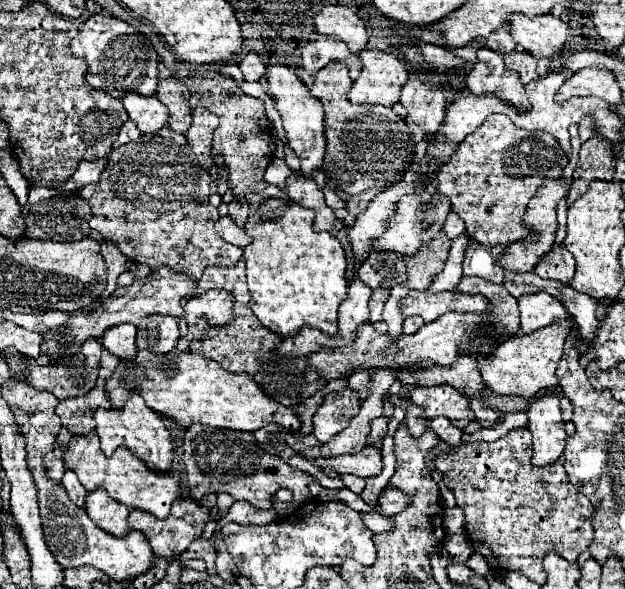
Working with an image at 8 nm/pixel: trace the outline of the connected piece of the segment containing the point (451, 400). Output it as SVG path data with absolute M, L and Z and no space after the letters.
M432 386L432 388L414 388L406 394L410 402L424 408L422 418L432 420L436 416L444 416L454 424L470 422L474 412L470 410L470 402L458 394L452 386Z

